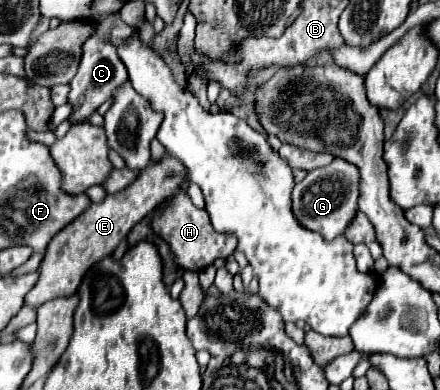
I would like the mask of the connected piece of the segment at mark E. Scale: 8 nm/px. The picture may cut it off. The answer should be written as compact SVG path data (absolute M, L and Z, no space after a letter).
M164 157L158 163L150 163L140 173L140 177L124 191L106 195L102 203L92 203L90 209L86 209L78 219L74 219L74 223L68 223L62 231L58 231L58 237L54 237L50 241L50 247L46 247L46 253L38 269L38 283L26 295L26 305L38 309L42 303L50 299L74 295L84 273L110 251L114 251L118 243L126 239L130 229L136 223L140 223L148 213L152 213L166 197L174 195L184 177L184 165L174 157Z

